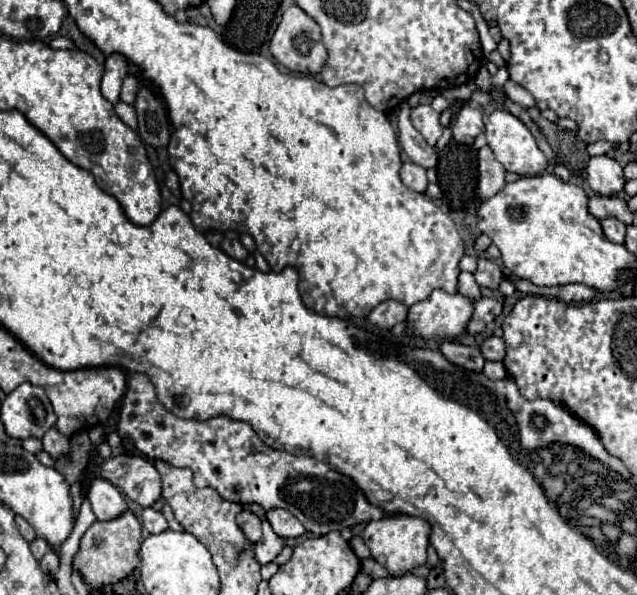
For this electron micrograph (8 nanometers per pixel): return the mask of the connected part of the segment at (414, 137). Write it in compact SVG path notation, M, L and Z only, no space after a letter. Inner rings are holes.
M405 101L401 105L401 115L399 115L399 143L413 163L417 163L425 169L435 167L437 165L437 153L433 147L429 147L425 143L421 133L415 131L415 127L409 121L409 113L411 113L411 105Z

